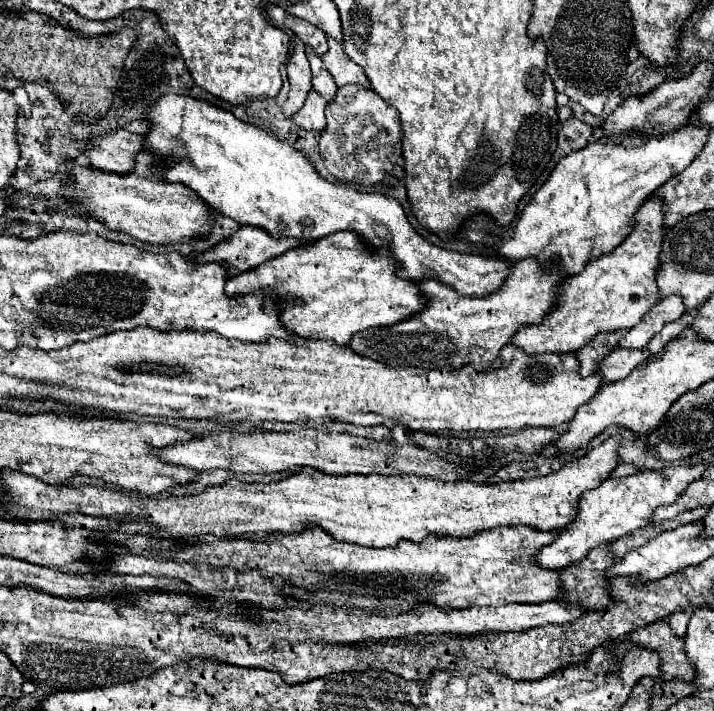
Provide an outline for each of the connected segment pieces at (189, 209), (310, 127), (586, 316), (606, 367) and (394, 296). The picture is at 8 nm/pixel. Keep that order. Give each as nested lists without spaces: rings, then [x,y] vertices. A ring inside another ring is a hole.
[[[142,151],[136,157],[136,165],[128,173],[108,173],[90,165],[78,165],[76,161],[68,161],[68,179],[62,181],[62,191],[64,197],[72,199],[70,207],[76,209],[80,215],[90,215],[98,219],[102,225],[106,225],[110,231],[124,231],[132,235],[138,241],[144,243],[156,243],[156,245],[166,245],[166,243],[176,243],[176,241],[188,241],[198,235],[208,235],[210,233],[210,211],[206,209],[206,203],[190,191],[182,183],[168,183],[158,179],[156,175],[150,173],[154,157],[146,151]]]
[[[310,91],[304,107],[292,117],[292,121],[306,131],[322,131],[326,125],[324,119],[324,109],[326,109],[326,99],[318,91]]]
[[[660,199],[646,201],[636,211],[632,233],[622,241],[622,245],[618,245],[608,255],[590,259],[580,275],[566,277],[564,283],[558,285],[558,299],[554,309],[546,313],[540,325],[520,327],[512,337],[512,345],[520,347],[526,355],[574,353],[582,349],[596,333],[618,329],[626,331],[638,325],[644,313],[660,301],[654,277],[658,269],[660,243],[664,237],[664,215],[660,203]]]
[[[612,349],[598,365],[596,373],[602,377],[602,383],[612,383],[624,379],[648,359],[646,349]]]
[[[340,231],[332,233],[328,237],[322,237],[314,243],[306,243],[304,247],[296,247],[286,251],[280,257],[274,257],[266,263],[262,263],[256,269],[250,269],[246,273],[240,273],[236,277],[230,277],[226,281],[226,295],[246,293],[246,291],[264,289],[280,299],[296,299],[300,297],[304,305],[292,305],[286,303],[282,311],[282,319],[288,323],[288,329],[306,339],[332,339],[338,345],[346,345],[356,333],[366,331],[370,327],[386,327],[400,321],[406,321],[414,317],[418,311],[422,311],[428,305],[428,299],[422,295],[418,285],[410,279],[402,279],[396,275],[396,263],[394,255],[388,247],[374,247],[366,243],[364,237],[360,237],[354,231]]]

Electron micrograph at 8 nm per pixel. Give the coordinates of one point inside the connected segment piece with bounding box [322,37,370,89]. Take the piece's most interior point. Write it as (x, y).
(341, 67)

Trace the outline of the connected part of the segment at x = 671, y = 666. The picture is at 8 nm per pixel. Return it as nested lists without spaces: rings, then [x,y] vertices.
[[[656,621],[632,631],[628,639],[618,641],[614,647],[614,655],[622,659],[630,647],[642,647],[642,649],[654,651],[660,657],[662,683],[668,683],[672,679],[690,681],[694,679],[694,667],[690,667],[690,661],[682,653],[682,643],[684,639],[678,639],[676,635],[672,635],[666,621]]]

